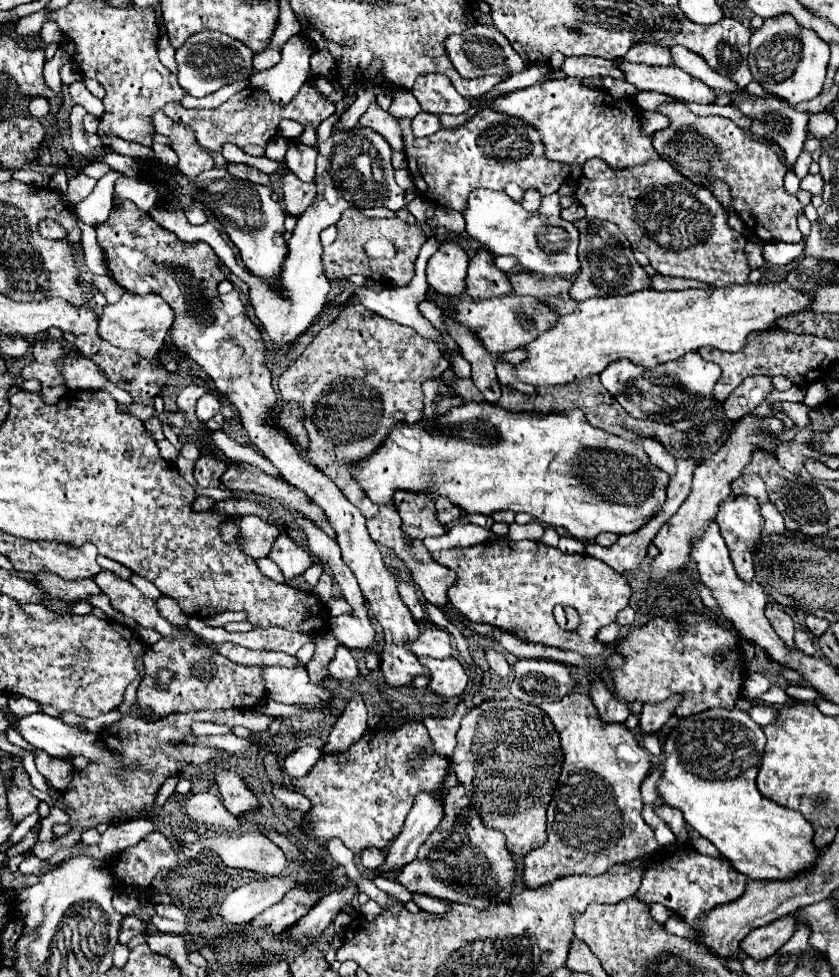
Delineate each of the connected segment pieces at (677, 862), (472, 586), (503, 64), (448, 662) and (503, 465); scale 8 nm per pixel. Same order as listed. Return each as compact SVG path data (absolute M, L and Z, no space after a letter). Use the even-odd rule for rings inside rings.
M674 842L650 856L636 898L646 904L660 902L676 916L684 918L690 926L696 926L700 914L706 914L720 904L728 904L740 898L744 894L746 882L748 878L736 872L726 858L704 856L696 852L690 844Z
M500 536L484 544L440 550L440 552L432 552L430 556L438 564L444 564L446 568L452 568L456 572L456 584L448 588L448 600L458 612L466 614L468 620L498 626L510 634L516 634L522 640L542 642L542 644L556 646L562 650L572 650L590 658L602 656L608 650L608 646L596 642L596 632L602 626L608 626L616 620L616 614L628 606L630 592L632 592L626 578L614 572L612 568L608 568L608 564L604 564L602 560L590 558L588 554L564 554L558 548L546 546L536 540L514 542L506 536ZM556 604L570 604L572 608L578 610L580 624L576 630L566 632L556 624L552 614Z
M474 24L472 28L466 28L466 32L462 32L462 34L448 36L444 48L446 48L446 54L452 62L452 66L458 70L458 74L462 78L468 78L468 80L480 78L484 74L500 74L502 78L506 78L510 72L522 72L526 68L526 64L514 52L514 48L506 40L506 36L502 36L502 32L498 32L498 28L494 28L494 26Z
M420 656L420 664L430 668L430 690L440 696L460 696L466 688L468 676L462 668L462 664L456 658L430 658Z
M480 402L480 404L464 404L458 408L452 408L446 416L440 416L434 422L418 422L414 426L410 424L396 424L394 430L390 432L390 436L384 440L384 444L370 454L368 458L364 458L354 470L354 480L364 488L366 496L376 502L376 504L394 504L392 502L392 494L396 490L412 490L412 492L430 492L434 498L438 496L446 496L450 498L454 504L458 504L462 510L466 510L468 514L478 512L478 514L492 514L498 510L512 510L512 512L528 512L534 518L538 518L540 522L548 524L548 526L562 526L566 528L574 538L578 540L592 540L602 532L614 532L614 534L632 534L636 530L640 530L648 520L652 520L662 504L666 502L666 486L670 482L670 476L666 472L662 472L656 464L650 462L650 458L646 456L644 448L638 442L630 442L624 440L620 436L602 432L600 428L594 428L588 424L586 416L582 412L578 412L578 408L570 410L570 412L556 412L556 414L544 414L538 416L536 412L506 412L500 406L492 406L488 402Z

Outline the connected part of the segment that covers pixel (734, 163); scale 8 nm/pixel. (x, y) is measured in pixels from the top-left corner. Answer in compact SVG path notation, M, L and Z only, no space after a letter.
M682 102L662 104L656 108L656 112L664 114L670 120L670 126L654 132L654 150L676 162L676 172L700 186L704 186L708 178L726 182L732 194L734 212L760 240L780 240L790 244L802 240L796 220L804 214L804 206L794 194L784 190L782 180L788 172L788 166L774 146L734 126L732 120L720 116L700 118Z

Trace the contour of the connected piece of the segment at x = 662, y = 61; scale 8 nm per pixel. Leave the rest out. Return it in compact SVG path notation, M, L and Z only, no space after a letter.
M634 44L626 56L620 62L638 62L638 64L648 64L648 66L668 66L672 62L672 56L668 48L662 48L658 44Z

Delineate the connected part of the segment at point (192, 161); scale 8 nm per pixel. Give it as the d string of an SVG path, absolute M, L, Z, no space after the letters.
M158 110L152 120L156 132L166 136L170 140L170 148L178 154L178 172L182 172L190 182L194 182L200 172L214 168L212 156L194 140L194 132L190 132L190 128L184 124L174 124L162 110Z

